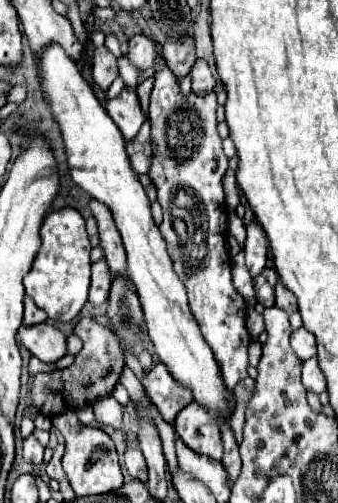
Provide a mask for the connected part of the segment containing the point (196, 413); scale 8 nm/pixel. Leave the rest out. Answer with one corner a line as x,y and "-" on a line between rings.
191,402
177,414
175,430
191,450
205,454
213,460
221,460
223,444
221,444
219,426
209,418
209,414
197,402

